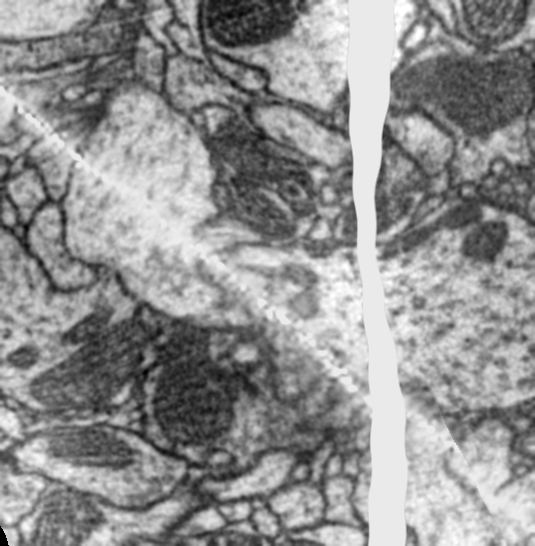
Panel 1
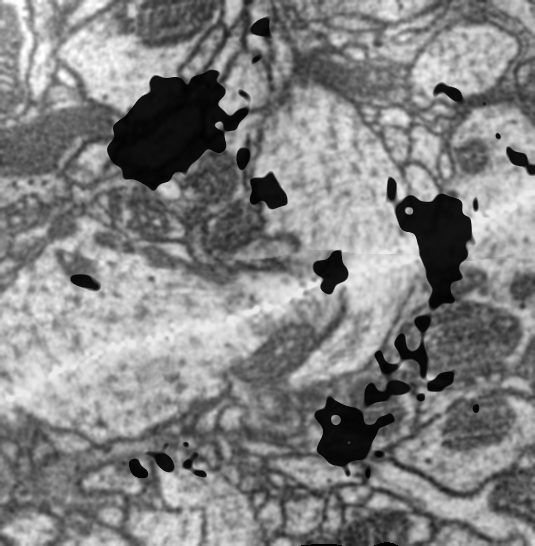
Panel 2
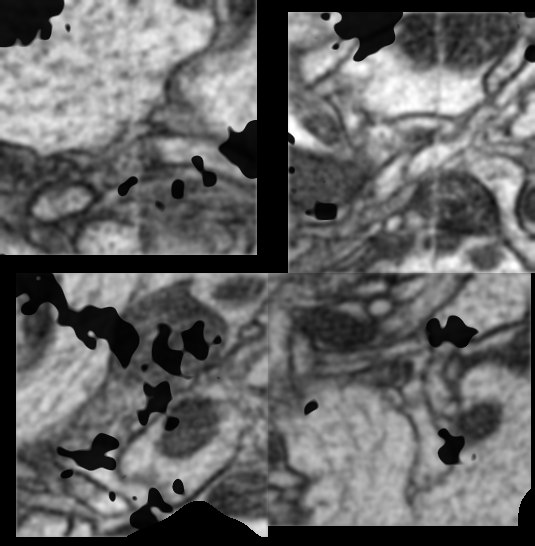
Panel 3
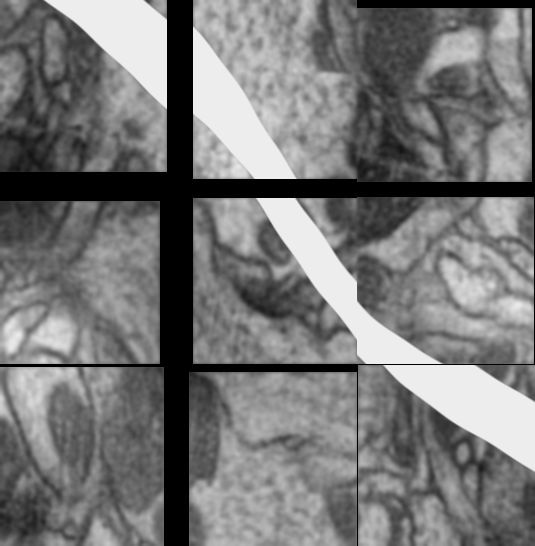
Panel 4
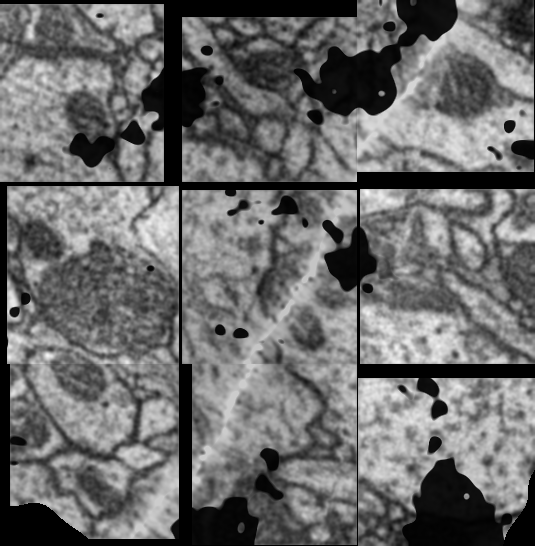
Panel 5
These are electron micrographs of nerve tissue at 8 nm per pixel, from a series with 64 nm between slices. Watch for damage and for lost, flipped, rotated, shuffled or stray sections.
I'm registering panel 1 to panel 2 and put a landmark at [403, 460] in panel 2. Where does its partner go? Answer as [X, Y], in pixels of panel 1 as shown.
[181, 474]

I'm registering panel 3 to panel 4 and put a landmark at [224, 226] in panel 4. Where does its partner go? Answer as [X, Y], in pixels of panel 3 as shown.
[189, 44]

